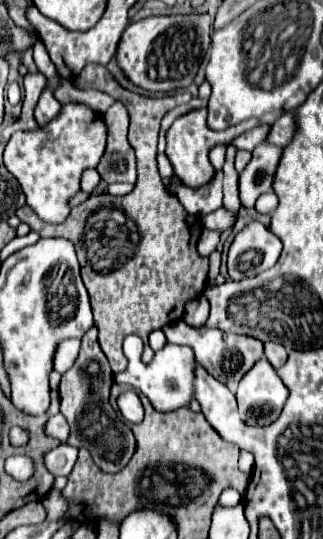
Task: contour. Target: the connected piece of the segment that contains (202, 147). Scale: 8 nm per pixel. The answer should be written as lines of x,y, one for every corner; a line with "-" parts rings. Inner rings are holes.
201,108
201,110
191,110
189,114
177,118
173,122
173,126
169,128
167,132
167,156
177,172
177,176
183,180
185,186
189,188
201,188
205,186
213,176
215,176
215,168
211,166
207,154
213,146
217,144
231,144
237,136
241,136
243,132
251,130
259,126
259,120
249,120
249,122
241,122
239,126
231,126
223,132
215,132
215,130
209,130
207,128
207,110

